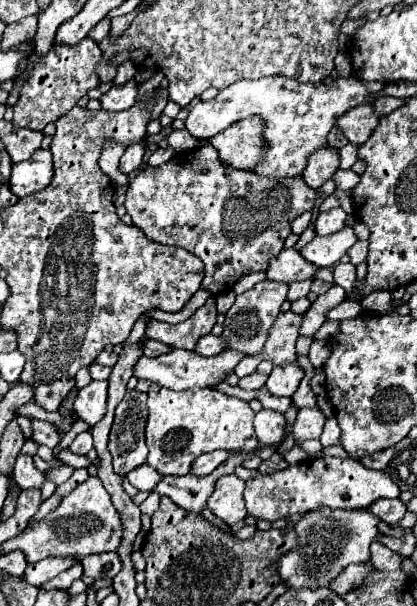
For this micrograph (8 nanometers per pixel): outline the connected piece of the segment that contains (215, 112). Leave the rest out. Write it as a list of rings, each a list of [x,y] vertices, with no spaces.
[[[284,76],[238,80],[236,84],[220,90],[216,98],[208,102],[198,102],[186,118],[186,130],[196,138],[212,138],[224,132],[234,122],[258,114],[266,122],[264,136],[268,140],[270,152],[254,170],[262,176],[274,176],[274,178],[298,176],[304,170],[308,154],[328,144],[326,134],[336,124],[336,116],[344,114],[352,106],[364,104],[368,94],[370,92],[354,76],[336,78],[330,86],[302,84],[294,78],[284,78]]]

